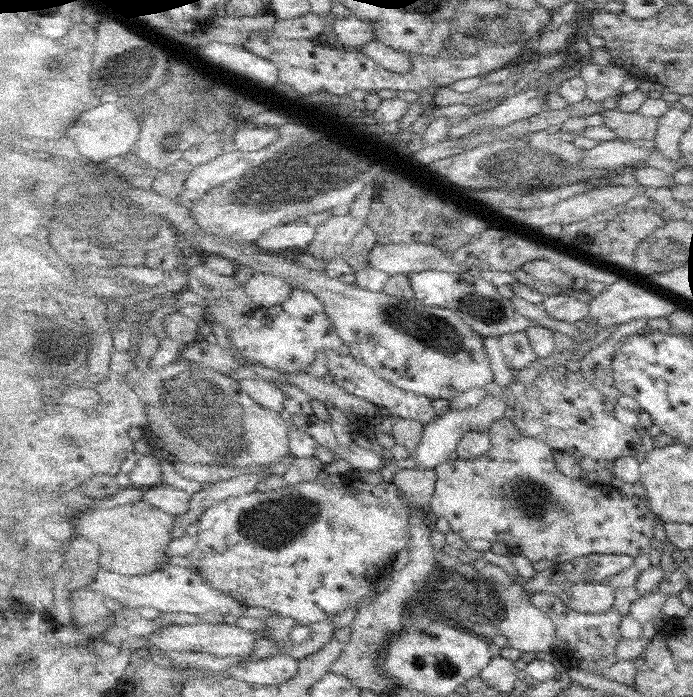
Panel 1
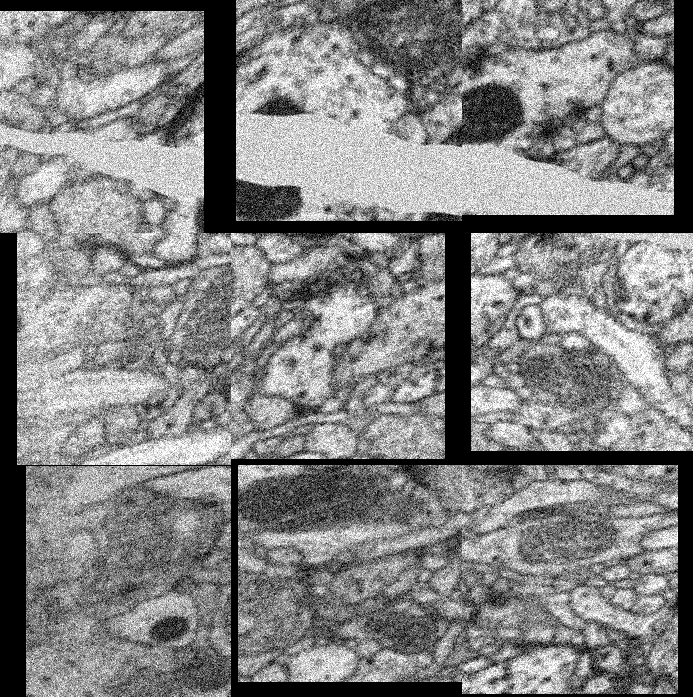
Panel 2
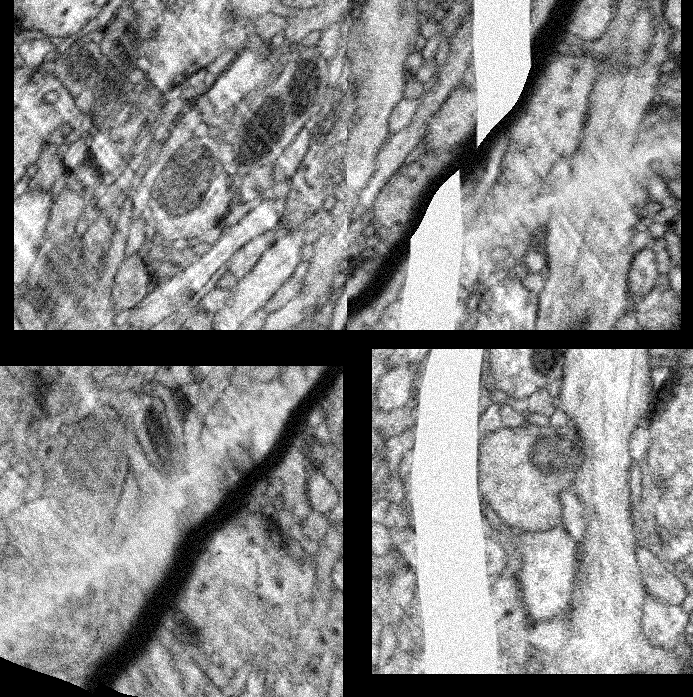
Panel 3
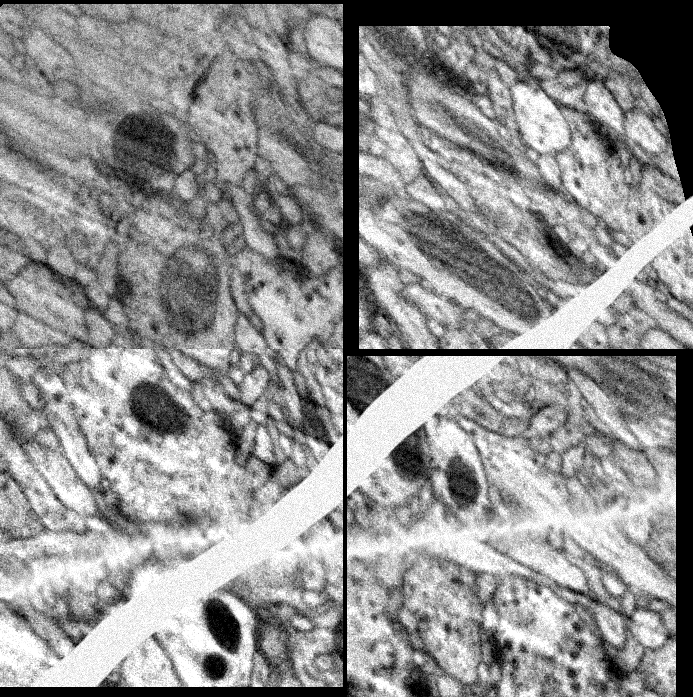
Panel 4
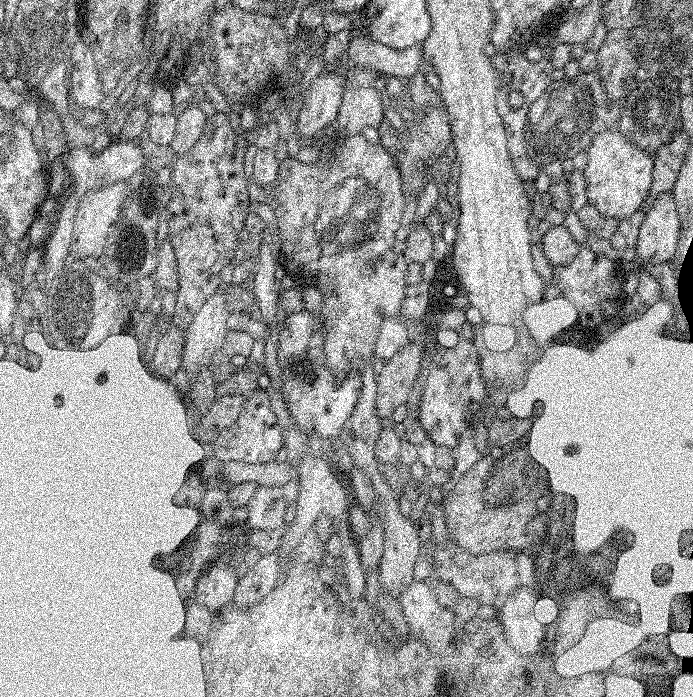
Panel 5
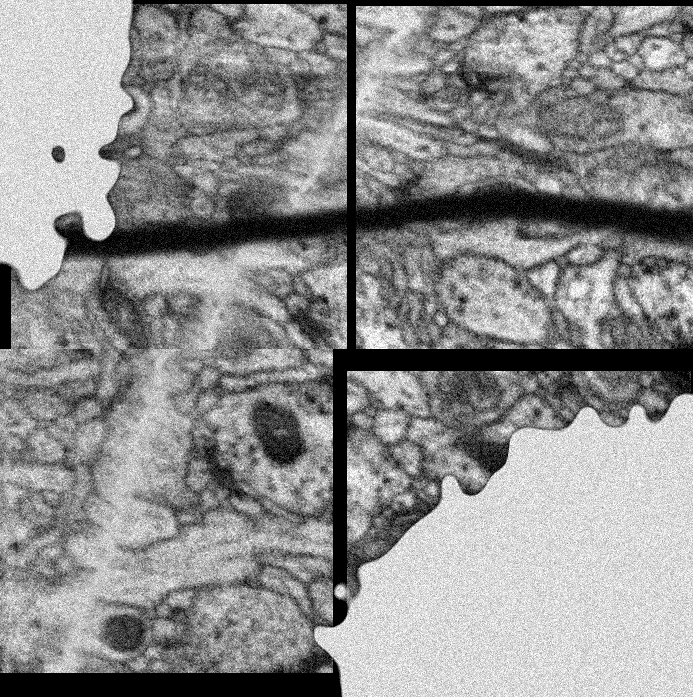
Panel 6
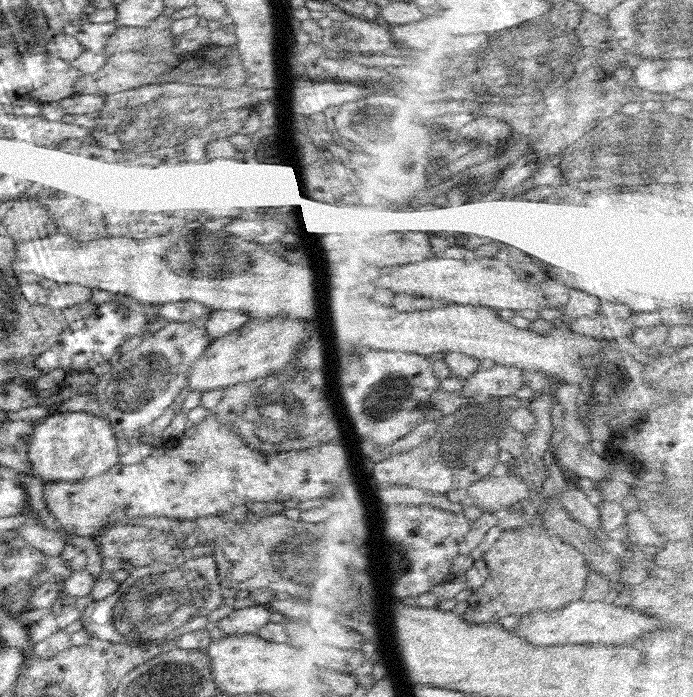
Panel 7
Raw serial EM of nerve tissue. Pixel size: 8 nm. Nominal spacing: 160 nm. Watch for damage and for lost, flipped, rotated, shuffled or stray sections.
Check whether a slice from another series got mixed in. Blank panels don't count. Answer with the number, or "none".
none

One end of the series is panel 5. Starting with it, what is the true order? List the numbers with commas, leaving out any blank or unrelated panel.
5, 3, 7, 6, 2, 1, 4

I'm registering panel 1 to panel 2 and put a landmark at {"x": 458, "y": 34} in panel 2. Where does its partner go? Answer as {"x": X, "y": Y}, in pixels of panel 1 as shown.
{"x": 483, "y": 596}

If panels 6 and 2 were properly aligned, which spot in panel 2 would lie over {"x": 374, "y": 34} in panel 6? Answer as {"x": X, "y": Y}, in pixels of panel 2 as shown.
{"x": 403, "y": 656}

